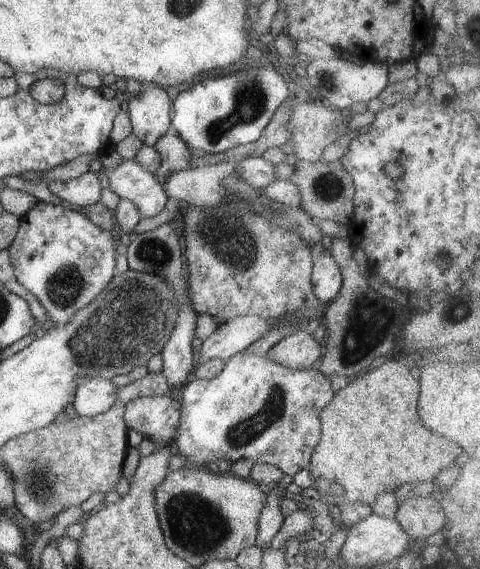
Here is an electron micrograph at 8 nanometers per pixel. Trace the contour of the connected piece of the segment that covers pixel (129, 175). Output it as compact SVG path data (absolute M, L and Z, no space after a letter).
M122 158L109 173L109 189L118 197L131 200L139 208L142 219L155 217L165 208L168 197L164 187L137 160Z

